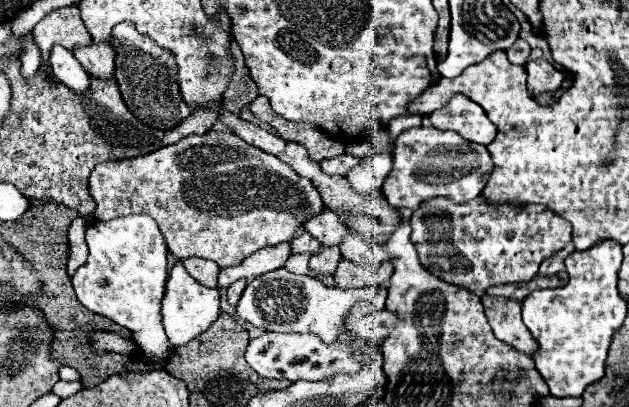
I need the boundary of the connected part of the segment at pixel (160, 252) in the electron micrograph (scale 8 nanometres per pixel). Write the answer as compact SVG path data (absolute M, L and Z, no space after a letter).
M132 214L109 221L92 222L85 233L88 260L72 278L72 284L94 284L78 288L110 288L110 290L78 290L78 300L94 314L106 316L114 324L130 330L134 342L146 356L168 358L174 350L162 326L162 298L168 280L168 246L154 222L146 214Z

